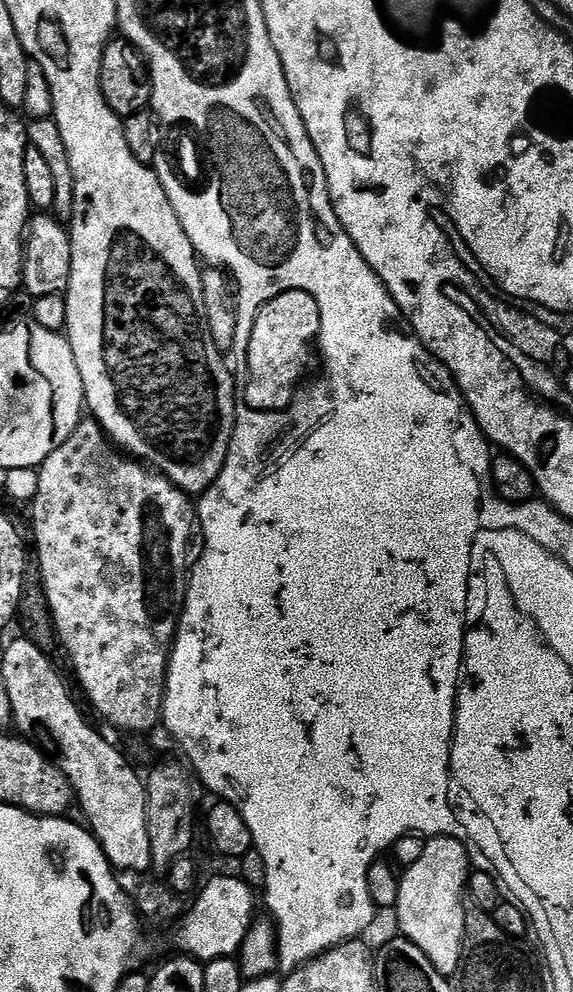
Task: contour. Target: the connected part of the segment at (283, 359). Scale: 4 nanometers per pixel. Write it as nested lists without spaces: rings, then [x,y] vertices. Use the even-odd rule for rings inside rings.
[[[286,290],[264,304],[254,322],[248,348],[248,374],[242,386],[242,402],[259,412],[283,412],[293,405],[298,384],[308,370],[314,348],[308,345],[319,337],[321,311],[317,299],[307,290]]]

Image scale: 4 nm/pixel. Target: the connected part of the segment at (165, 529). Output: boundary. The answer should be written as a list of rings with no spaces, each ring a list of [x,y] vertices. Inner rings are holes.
[[[84,418],[84,419],[81,419],[81,421],[80,421],[80,424],[79,424],[79,426],[78,426],[78,427],[77,427],[77,428],[76,428],[76,429],[75,429],[75,430],[74,430],[74,434],[70,434],[70,438],[66,438],[66,442],[65,442],[65,443],[64,443],[64,444],[63,444],[63,445],[62,445],[62,446],[58,446],[58,447],[57,447],[57,448],[56,448],[56,449],[55,449],[55,450],[54,450],[54,454],[50,454],[50,455],[49,455],[49,456],[48,456],[48,457],[46,457],[46,459],[44,459],[44,462],[43,462],[43,464],[41,464],[41,465],[40,465],[40,467],[39,467],[39,469],[38,469],[38,490],[37,490],[37,491],[36,491],[36,497],[35,497],[35,498],[34,498],[34,499],[32,499],[32,500],[31,500],[31,502],[30,502],[30,508],[32,508],[32,532],[33,532],[33,534],[34,534],[34,535],[36,535],[36,544],[35,544],[35,540],[34,540],[34,556],[35,556],[35,559],[36,559],[36,556],[37,556],[37,558],[38,558],[38,559],[40,559],[40,561],[38,561],[38,567],[39,567],[39,570],[40,570],[40,573],[41,573],[41,574],[42,574],[42,578],[43,578],[43,579],[44,579],[44,589],[45,589],[45,590],[46,590],[46,598],[47,598],[47,599],[48,599],[48,601],[49,601],[49,602],[50,602],[50,606],[51,606],[51,607],[52,607],[52,621],[54,621],[54,622],[55,622],[55,623],[56,623],[56,635],[57,635],[57,637],[58,637],[58,640],[59,640],[59,643],[60,643],[60,644],[61,644],[61,645],[62,645],[62,648],[65,648],[65,650],[66,650],[66,651],[68,651],[68,656],[69,656],[69,658],[70,658],[70,659],[72,659],[72,664],[73,664],[73,666],[74,666],[74,667],[76,667],[76,676],[77,676],[77,678],[78,678],[78,679],[80,679],[80,684],[81,684],[81,686],[82,686],[82,687],[84,687],[84,692],[85,692],[85,694],[86,694],[86,695],[88,695],[88,700],[89,700],[89,702],[90,702],[90,703],[92,703],[92,704],[93,704],[93,706],[94,706],[94,707],[96,707],[96,708],[97,708],[97,710],[98,710],[98,711],[100,711],[100,712],[101,712],[101,714],[102,714],[102,715],[104,715],[104,716],[105,716],[105,718],[106,718],[106,719],[108,719],[108,720],[109,720],[109,722],[110,722],[110,723],[112,723],[112,724],[113,724],[113,726],[114,726],[114,727],[116,727],[116,728],[121,728],[121,730],[122,730],[122,731],[124,731],[124,732],[148,732],[148,731],[150,731],[150,730],[151,730],[151,728],[152,728],[152,727],[154,727],[154,726],[155,726],[155,724],[156,724],[156,727],[157,727],[157,725],[159,725],[159,724],[160,724],[160,723],[161,723],[161,720],[162,720],[162,713],[163,713],[163,711],[164,711],[164,685],[165,685],[165,684],[167,684],[167,683],[168,683],[168,658],[169,658],[169,655],[170,655],[170,649],[171,649],[171,647],[172,647],[172,645],[173,645],[173,643],[174,643],[174,641],[175,641],[175,638],[176,638],[176,630],[177,630],[177,628],[179,628],[179,627],[180,627],[180,613],[181,613],[181,612],[183,612],[183,611],[184,611],[184,599],[185,599],[185,598],[187,598],[187,597],[188,597],[188,577],[189,577],[189,575],[190,575],[190,559],[189,559],[189,560],[188,560],[188,543],[190,543],[190,542],[191,542],[191,540],[192,540],[192,528],[193,528],[193,532],[194,532],[194,525],[195,525],[195,524],[196,524],[196,523],[197,523],[197,520],[198,520],[198,512],[197,512],[197,509],[196,509],[196,508],[195,508],[195,507],[194,507],[194,504],[193,504],[193,501],[192,501],[192,500],[191,500],[191,499],[190,499],[190,497],[189,497],[189,495],[188,495],[188,493],[187,493],[187,492],[184,492],[184,491],[182,491],[182,489],[181,489],[181,488],[176,488],[176,487],[175,487],[175,486],[174,486],[174,485],[172,485],[172,484],[171,484],[171,483],[170,483],[170,482],[169,482],[169,481],[168,481],[168,480],[167,480],[167,479],[166,479],[166,477],[165,477],[165,476],[162,476],[162,475],[160,475],[160,473],[159,473],[159,472],[157,472],[157,471],[155,471],[155,470],[153,470],[153,469],[152,469],[152,468],[151,468],[151,467],[148,467],[148,466],[145,466],[145,465],[144,465],[144,464],[143,464],[143,463],[141,463],[141,461],[139,461],[139,460],[137,460],[137,459],[135,459],[135,458],[133,458],[133,457],[131,457],[131,456],[129,456],[129,455],[127,455],[127,454],[125,454],[125,453],[124,453],[124,452],[123,452],[123,451],[120,451],[120,450],[117,450],[117,449],[116,449],[116,448],[115,448],[115,447],[113,447],[113,445],[112,445],[112,444],[111,444],[111,443],[110,443],[110,441],[109,441],[109,439],[108,439],[108,437],[107,437],[107,436],[105,436],[105,434],[104,434],[104,430],[103,430],[103,428],[101,428],[101,427],[100,427],[100,424],[99,424],[99,422],[97,422],[97,420],[93,420],[93,419],[91,419],[91,418]]]

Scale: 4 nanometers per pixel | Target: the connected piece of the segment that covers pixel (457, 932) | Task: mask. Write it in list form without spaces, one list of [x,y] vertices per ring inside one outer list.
[[[434,836],[425,843],[422,858],[403,869],[398,902],[394,909],[403,939],[414,942],[442,975],[457,975],[464,945],[463,896],[468,887],[470,861],[461,840]]]

